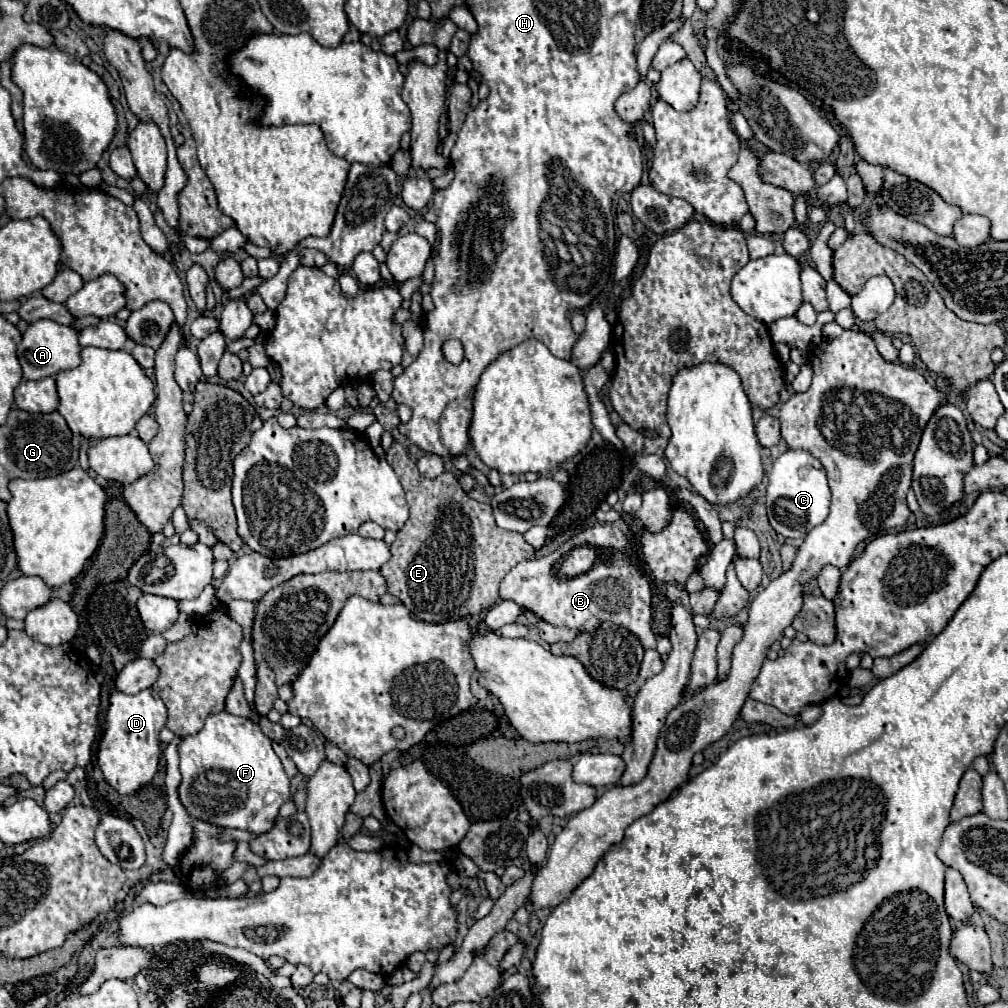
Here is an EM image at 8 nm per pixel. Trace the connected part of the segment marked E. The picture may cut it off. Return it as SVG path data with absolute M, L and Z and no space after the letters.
M392 442L392 446L386 450L386 462L396 472L410 506L410 518L398 530L396 540L390 546L392 558L380 568L380 574L388 582L388 592L400 598L402 604L424 622L460 620L466 616L476 616L486 612L500 598L498 596L500 580L518 562L532 560L536 548L530 546L522 534L500 528L494 522L492 508L488 504L468 498L468 494L460 488L458 480L450 472L444 472L434 480L422 478L418 474L416 464L408 458L406 450L398 442Z

